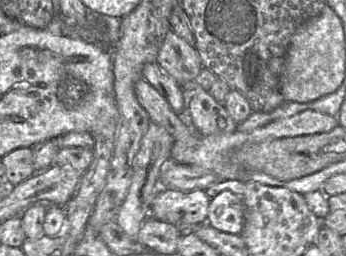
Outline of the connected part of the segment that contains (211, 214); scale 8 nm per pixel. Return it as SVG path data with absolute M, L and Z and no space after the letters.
M224 190L210 200L207 224L230 234L241 234L244 227L244 204L242 198Z

